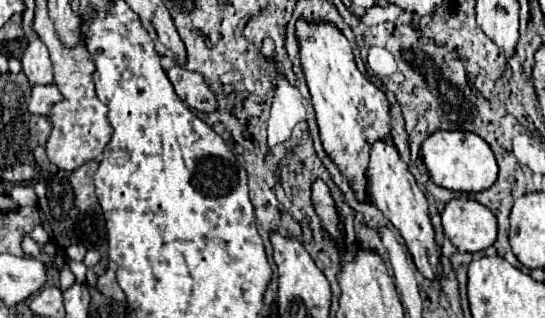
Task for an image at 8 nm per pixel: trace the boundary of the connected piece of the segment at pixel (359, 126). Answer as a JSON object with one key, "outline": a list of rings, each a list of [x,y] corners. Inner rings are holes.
{"outline":[[[299,19],[297,37],[301,43],[301,65],[311,91],[311,103],[317,115],[321,143],[343,177],[349,181],[357,201],[369,203],[369,181],[365,175],[369,165],[369,143],[365,135],[391,135],[391,105],[385,93],[361,75],[355,65],[349,41],[335,25],[309,25]]]}

